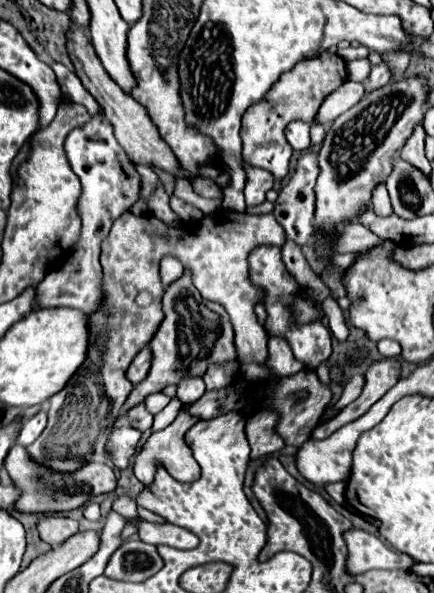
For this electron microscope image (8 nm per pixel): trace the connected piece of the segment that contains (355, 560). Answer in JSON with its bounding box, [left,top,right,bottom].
[344,529,418,573]

